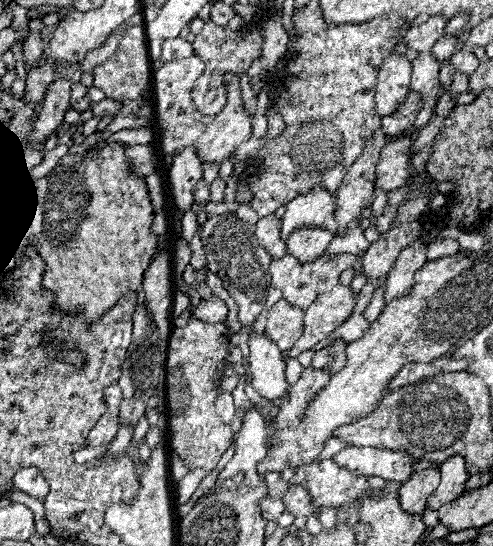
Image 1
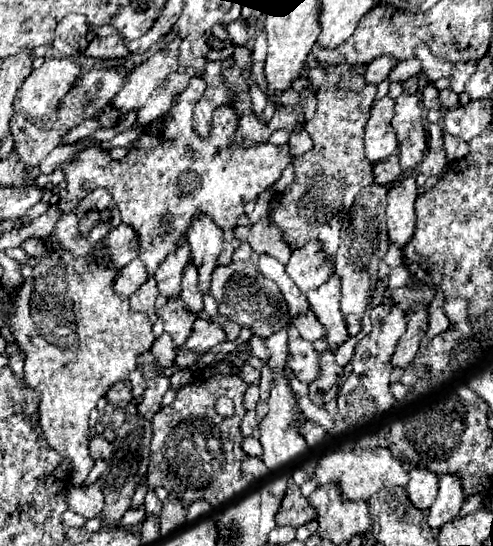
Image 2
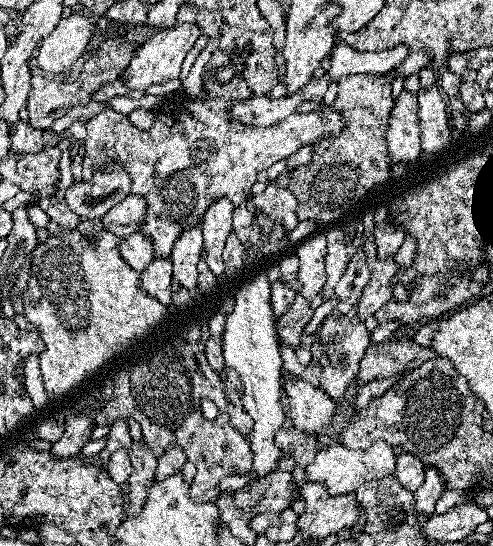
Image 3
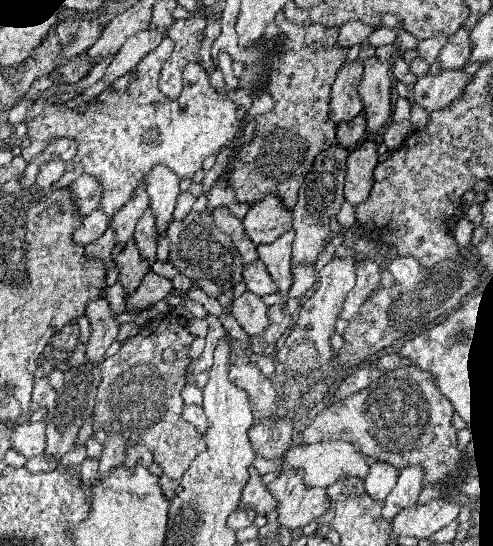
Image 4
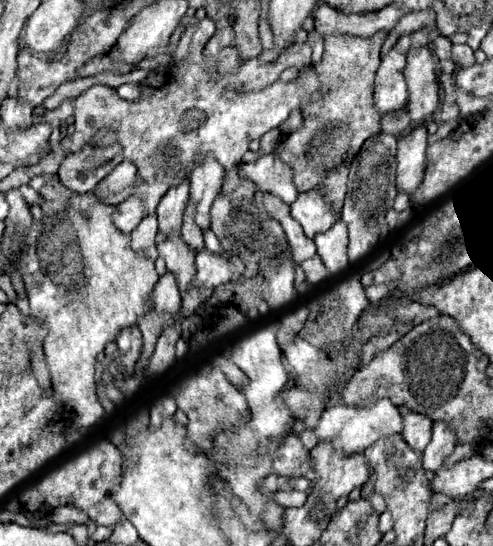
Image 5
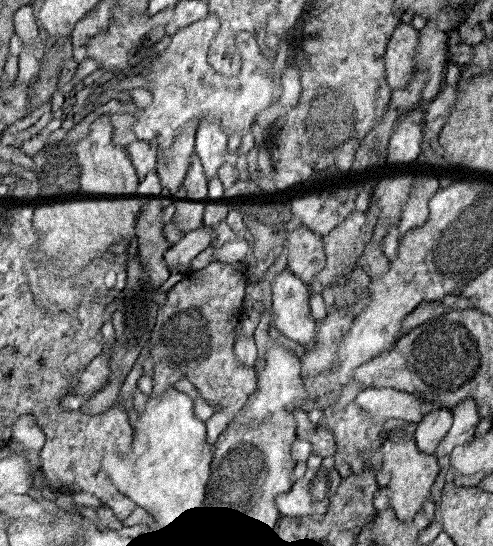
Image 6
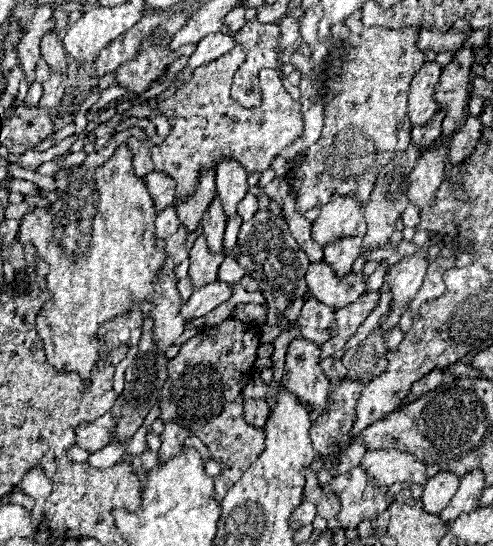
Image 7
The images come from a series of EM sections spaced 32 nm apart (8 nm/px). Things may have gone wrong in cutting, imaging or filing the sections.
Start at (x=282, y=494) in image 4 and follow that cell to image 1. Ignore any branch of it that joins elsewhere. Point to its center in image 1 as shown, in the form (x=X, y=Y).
(x=333, y=488)

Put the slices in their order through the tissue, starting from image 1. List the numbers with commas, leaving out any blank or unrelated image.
1, 6, 7, 4, 2, 5, 3

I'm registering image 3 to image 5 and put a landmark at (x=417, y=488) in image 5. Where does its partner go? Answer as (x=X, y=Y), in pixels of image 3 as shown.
(x=409, y=530)

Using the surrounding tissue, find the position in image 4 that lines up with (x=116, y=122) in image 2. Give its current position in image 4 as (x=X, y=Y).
(x=84, y=76)

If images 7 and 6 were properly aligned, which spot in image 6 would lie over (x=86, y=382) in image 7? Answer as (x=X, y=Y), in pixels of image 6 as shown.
(x=74, y=324)

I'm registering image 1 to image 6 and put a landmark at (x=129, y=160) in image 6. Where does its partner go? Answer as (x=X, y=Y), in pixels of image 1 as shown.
(x=144, y=191)

